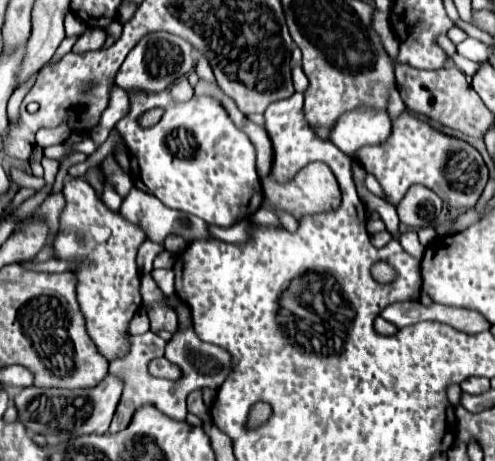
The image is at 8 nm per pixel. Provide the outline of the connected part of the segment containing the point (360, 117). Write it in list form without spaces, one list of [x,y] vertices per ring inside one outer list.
[[[359,106],[359,110],[351,110],[351,114],[343,114],[343,118],[339,118],[331,128],[329,140],[353,158],[355,150],[367,144],[381,144],[387,140],[389,132],[391,120],[385,110],[367,110],[367,106]]]

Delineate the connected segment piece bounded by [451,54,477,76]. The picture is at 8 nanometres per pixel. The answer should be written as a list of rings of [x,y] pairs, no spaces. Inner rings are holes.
[[[453,54],[453,56],[451,56],[451,60],[453,60],[453,62],[455,62],[455,66],[457,66],[461,72],[465,72],[467,76],[473,76],[473,74],[477,72],[477,70],[475,70],[475,68],[477,68],[477,64],[475,64],[475,62],[471,62],[471,60],[467,60],[467,58],[463,58],[461,54]]]

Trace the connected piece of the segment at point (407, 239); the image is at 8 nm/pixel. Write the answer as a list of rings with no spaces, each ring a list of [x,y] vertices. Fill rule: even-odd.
[[[409,230],[409,232],[401,234],[399,242],[401,242],[403,250],[407,250],[413,258],[417,258],[417,260],[421,260],[421,258],[423,258],[423,246],[421,246],[421,242],[419,242],[419,238],[417,238],[417,232],[415,232],[415,230]]]

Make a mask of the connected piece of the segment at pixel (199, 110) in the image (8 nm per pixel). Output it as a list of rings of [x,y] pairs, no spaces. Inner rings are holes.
[[[167,88],[167,90],[163,90],[163,92],[145,92],[145,90],[129,92],[129,100],[131,100],[129,114],[115,124],[115,130],[123,136],[127,148],[129,148],[133,172],[135,172],[135,168],[139,166],[139,178],[141,178],[141,182],[145,184],[145,188],[147,188],[149,194],[157,196],[157,198],[159,198],[165,206],[169,206],[169,208],[175,208],[175,210],[181,210],[181,212],[189,212],[189,214],[193,214],[193,216],[203,218],[207,224],[215,224],[215,226],[233,226],[233,222],[235,222],[237,218],[247,216],[247,214],[253,214],[255,210],[259,210],[259,206],[261,206],[261,202],[263,202],[263,190],[261,190],[261,180],[259,180],[257,170],[255,170],[255,148],[253,148],[251,140],[247,138],[247,134],[241,132],[241,130],[231,122],[231,118],[227,116],[225,108],[221,106],[221,102],[219,102],[217,98],[213,98],[213,96],[193,96],[191,100],[179,104],[179,102],[173,100],[173,96],[171,96],[171,92],[169,92],[169,88]],[[151,108],[163,108],[165,114],[163,114],[163,118],[159,120],[157,126],[153,126],[153,128],[141,128],[139,122],[137,122],[137,118],[139,118],[143,112],[151,110]]]

